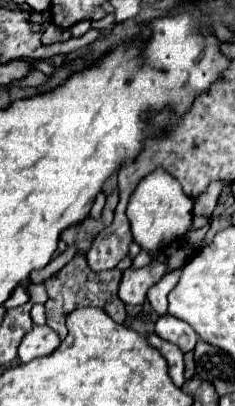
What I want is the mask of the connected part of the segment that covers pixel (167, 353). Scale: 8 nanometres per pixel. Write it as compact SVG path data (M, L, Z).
M149 335L147 341L153 347L157 347L161 351L161 355L167 359L167 363L169 363L169 375L171 375L173 383L177 387L181 387L183 381L185 381L185 377L183 377L183 353L175 345L171 345L167 341L161 341L157 335Z

